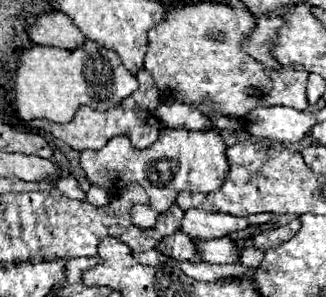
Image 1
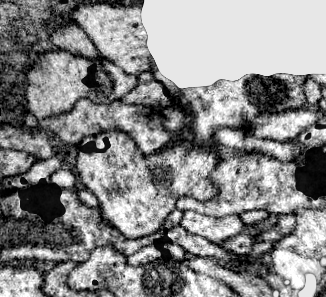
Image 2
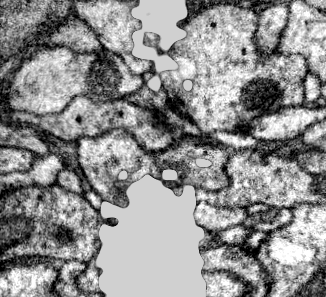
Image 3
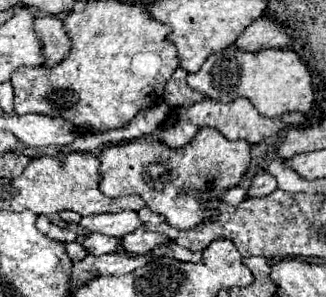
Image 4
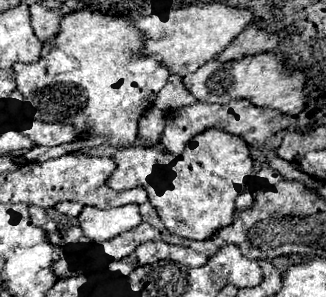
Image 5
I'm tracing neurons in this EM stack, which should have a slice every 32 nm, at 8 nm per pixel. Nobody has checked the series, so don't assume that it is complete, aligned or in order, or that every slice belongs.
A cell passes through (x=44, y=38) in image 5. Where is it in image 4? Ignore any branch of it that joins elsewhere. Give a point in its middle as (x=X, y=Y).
(x=56, y=47)

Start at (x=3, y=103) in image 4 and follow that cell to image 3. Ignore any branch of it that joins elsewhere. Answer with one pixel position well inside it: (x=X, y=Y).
(x=312, y=86)

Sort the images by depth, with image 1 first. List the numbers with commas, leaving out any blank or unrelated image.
1, 4, 3, 2, 5

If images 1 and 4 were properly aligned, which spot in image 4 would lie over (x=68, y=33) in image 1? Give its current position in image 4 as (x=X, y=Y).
(x=255, y=35)

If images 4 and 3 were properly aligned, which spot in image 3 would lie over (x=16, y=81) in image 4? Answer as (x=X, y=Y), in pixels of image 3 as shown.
(x=301, y=70)

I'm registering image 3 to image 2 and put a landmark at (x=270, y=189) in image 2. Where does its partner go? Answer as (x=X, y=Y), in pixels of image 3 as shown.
(x=272, y=185)

